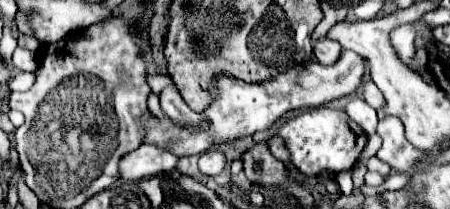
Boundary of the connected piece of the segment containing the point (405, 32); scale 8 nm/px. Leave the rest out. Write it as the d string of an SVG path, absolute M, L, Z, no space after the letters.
M409 23L401 25L399 29L395 29L395 33L391 33L391 43L399 51L399 57L405 61L405 65L409 67L415 57L415 35L417 35L417 29Z

